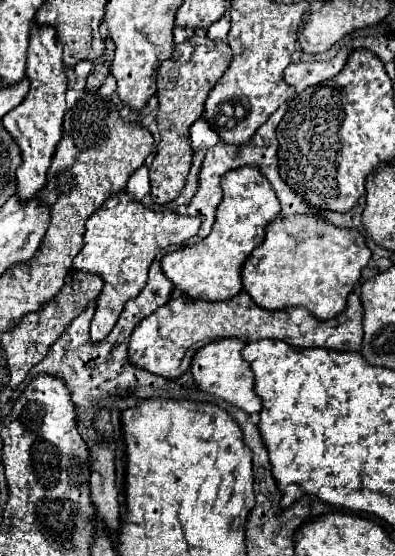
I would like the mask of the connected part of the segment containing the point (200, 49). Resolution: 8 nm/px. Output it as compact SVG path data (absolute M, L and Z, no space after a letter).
M205 33L193 35L189 41L175 45L173 57L165 59L157 71L157 99L159 111L155 115L161 141L157 145L153 163L149 167L151 179L151 199L155 205L167 205L179 197L181 189L185 187L185 179L191 167L193 149L189 139L189 127L195 123L201 113L205 99L213 85L221 79L225 69L231 61L231 49L227 43L211 41Z

